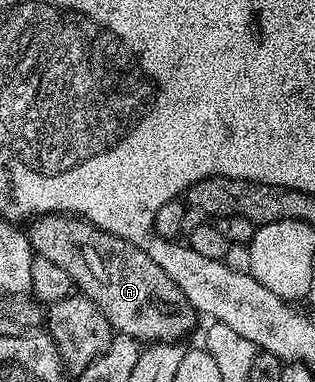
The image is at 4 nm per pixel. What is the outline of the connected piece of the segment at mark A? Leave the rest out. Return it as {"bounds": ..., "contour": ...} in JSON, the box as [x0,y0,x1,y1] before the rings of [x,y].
{"bounds":[29,214,196,343],"contour":[[[44,214],[35,217],[29,223],[30,248],[37,257],[44,260],[52,260],[64,272],[68,272],[71,283],[79,291],[85,293],[87,298],[93,300],[96,308],[104,312],[104,320],[114,331],[127,334],[130,338],[137,338],[139,343],[175,342],[181,343],[185,334],[194,326],[196,311],[192,304],[180,292],[177,284],[160,268],[160,264],[152,262],[152,256],[148,256],[146,250],[142,250],[136,244],[124,240],[120,236],[112,236],[106,230],[94,226],[85,218],[72,214]]]}

